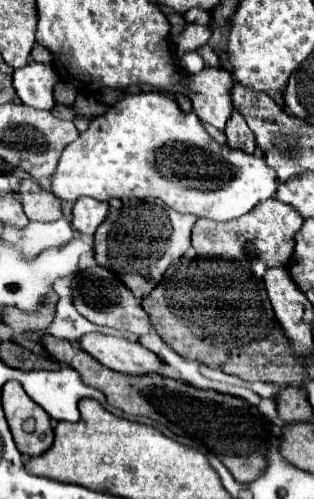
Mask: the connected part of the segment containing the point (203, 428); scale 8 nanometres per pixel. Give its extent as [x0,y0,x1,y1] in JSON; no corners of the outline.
[41,335,271,483]

